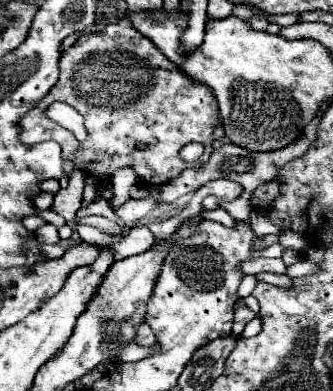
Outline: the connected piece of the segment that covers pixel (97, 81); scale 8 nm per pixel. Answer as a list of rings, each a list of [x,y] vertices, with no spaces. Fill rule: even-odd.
[[[122,19],[116,23],[108,23],[102,33],[82,35],[80,41],[72,49],[62,53],[60,79],[58,79],[56,87],[46,95],[46,99],[42,99],[42,103],[38,103],[22,119],[20,125],[22,125],[22,141],[26,145],[54,139],[62,145],[62,157],[74,161],[74,165],[78,169],[82,169],[86,175],[96,175],[106,181],[114,175],[116,169],[134,167],[136,173],[140,175],[140,183],[146,187],[154,187],[154,185],[164,185],[164,183],[172,181],[184,169],[196,169],[196,167],[204,165],[208,161],[210,153],[214,151],[212,149],[212,131],[218,123],[220,123],[220,115],[218,115],[218,105],[216,105],[212,91],[204,83],[196,81],[196,85],[194,85],[194,81],[190,81],[190,77],[186,77],[184,71],[176,67],[176,63],[168,61],[150,39],[146,39],[144,35],[134,31],[130,21]],[[54,101],[64,101],[64,103],[72,105],[84,117],[84,127],[88,131],[88,137],[84,143],[78,143],[70,131],[66,131],[58,123],[52,123],[46,117],[46,109]],[[138,143],[144,143],[144,149],[136,149]],[[186,143],[202,143],[204,155],[194,163],[182,161],[178,157],[178,151]]]

